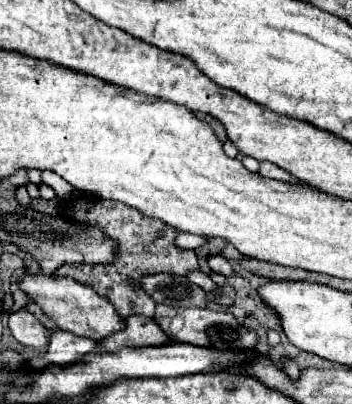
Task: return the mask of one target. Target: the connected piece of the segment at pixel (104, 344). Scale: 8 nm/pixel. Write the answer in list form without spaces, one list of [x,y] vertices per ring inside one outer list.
[[[130,316],[126,318],[126,328],[100,340],[98,346],[102,350],[120,350],[120,348],[142,348],[142,346],[162,346],[172,342],[168,334],[162,334],[162,328],[154,322],[154,318],[146,316]]]

